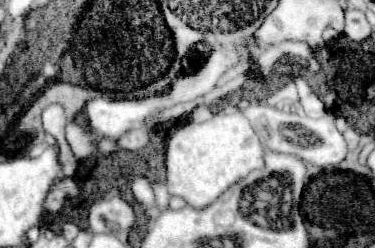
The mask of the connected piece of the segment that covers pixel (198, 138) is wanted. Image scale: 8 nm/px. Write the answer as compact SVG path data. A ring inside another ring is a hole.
M237 109L219 111L203 123L185 123L185 125L177 127L171 133L169 141L167 141L167 151L165 153L167 153L165 163L167 163L167 189L169 189L169 195L177 195L177 197L185 199L189 207L197 207L197 209L209 207L209 203L213 203L233 183L239 183L251 171L265 167L265 161L263 161L265 147L261 145L257 133L251 129L247 117Z

